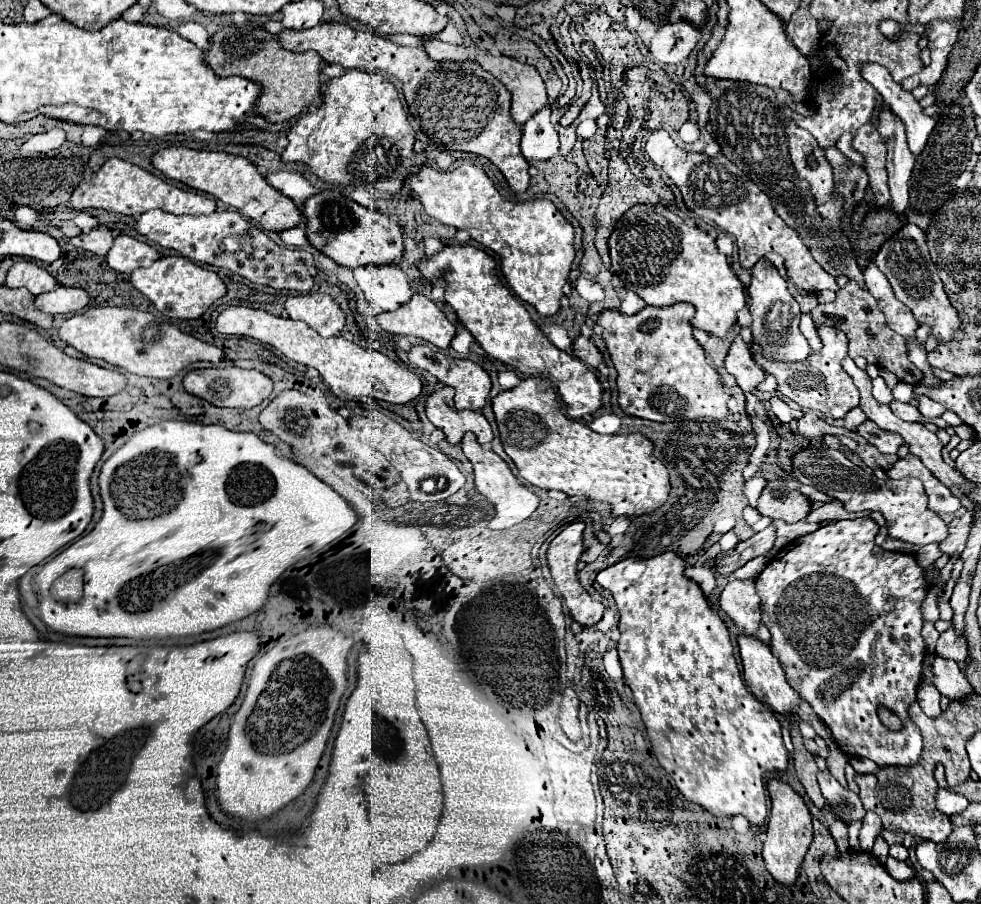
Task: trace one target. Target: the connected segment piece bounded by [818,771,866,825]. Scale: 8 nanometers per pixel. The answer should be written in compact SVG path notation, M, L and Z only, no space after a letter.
M830 771L818 773L818 785L822 791L822 797L826 799L826 805L832 809L832 813L842 819L846 825L854 821L862 821L866 815L866 809L860 803L860 797L852 793L848 787L842 787Z

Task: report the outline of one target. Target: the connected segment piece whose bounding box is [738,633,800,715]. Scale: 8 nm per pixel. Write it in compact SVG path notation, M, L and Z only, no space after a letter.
M744 633L738 635L738 647L740 647L742 665L744 665L744 681L746 681L748 689L754 693L754 697L758 697L764 705L772 707L774 711L778 711L782 715L792 713L794 707L800 705L800 697L798 697L798 693L794 693L794 689L786 681L786 673L784 673L780 661L772 655L770 647L764 645L758 637L744 635Z

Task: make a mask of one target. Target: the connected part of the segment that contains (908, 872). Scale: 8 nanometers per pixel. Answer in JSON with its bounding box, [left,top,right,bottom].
[886,857,914,883]

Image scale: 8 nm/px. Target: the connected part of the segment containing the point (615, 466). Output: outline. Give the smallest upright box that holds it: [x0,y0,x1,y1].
[492,379,670,517]

